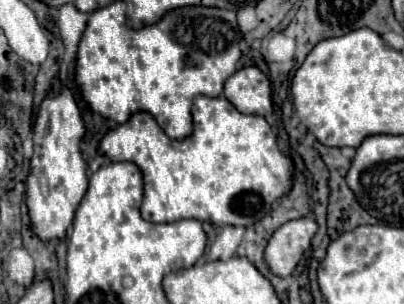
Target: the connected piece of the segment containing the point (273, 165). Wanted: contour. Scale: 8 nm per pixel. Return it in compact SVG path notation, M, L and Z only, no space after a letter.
M197 96L195 102L193 102L193 108L191 108L191 116L193 116L193 132L191 136L183 138L183 140L171 140L161 128L159 124L153 120L153 116L149 112L133 112L131 118L125 122L125 124L119 124L115 126L113 130L109 130L99 146L97 146L97 152L103 156L107 154L107 158L111 162L133 162L139 166L141 174L143 174L143 204L141 204L141 216L147 220L147 222L177 222L177 220L183 220L183 218L195 218L195 220L201 220L201 222L211 222L215 226L223 226L223 224L231 224L231 226L251 226L255 224L257 220L261 220L269 210L271 210L271 204L275 204L283 194L289 192L291 188L291 170L293 170L293 164L287 156L283 156L277 148L277 138L275 134L271 132L271 126L265 122L263 116L257 116L257 114L241 114L227 98L209 98L209 96Z

